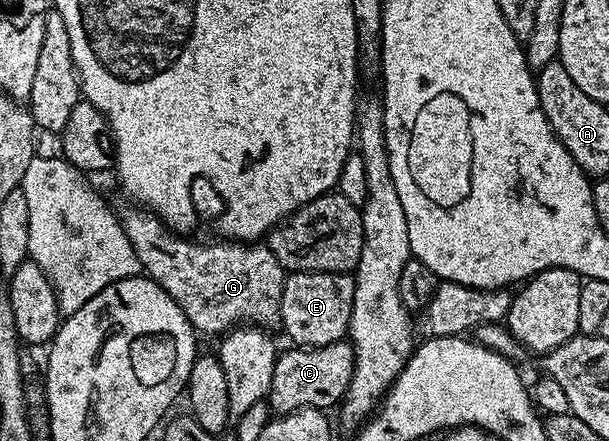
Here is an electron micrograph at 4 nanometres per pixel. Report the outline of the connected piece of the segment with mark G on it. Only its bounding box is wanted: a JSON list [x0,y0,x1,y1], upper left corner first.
[122,207,286,335]

